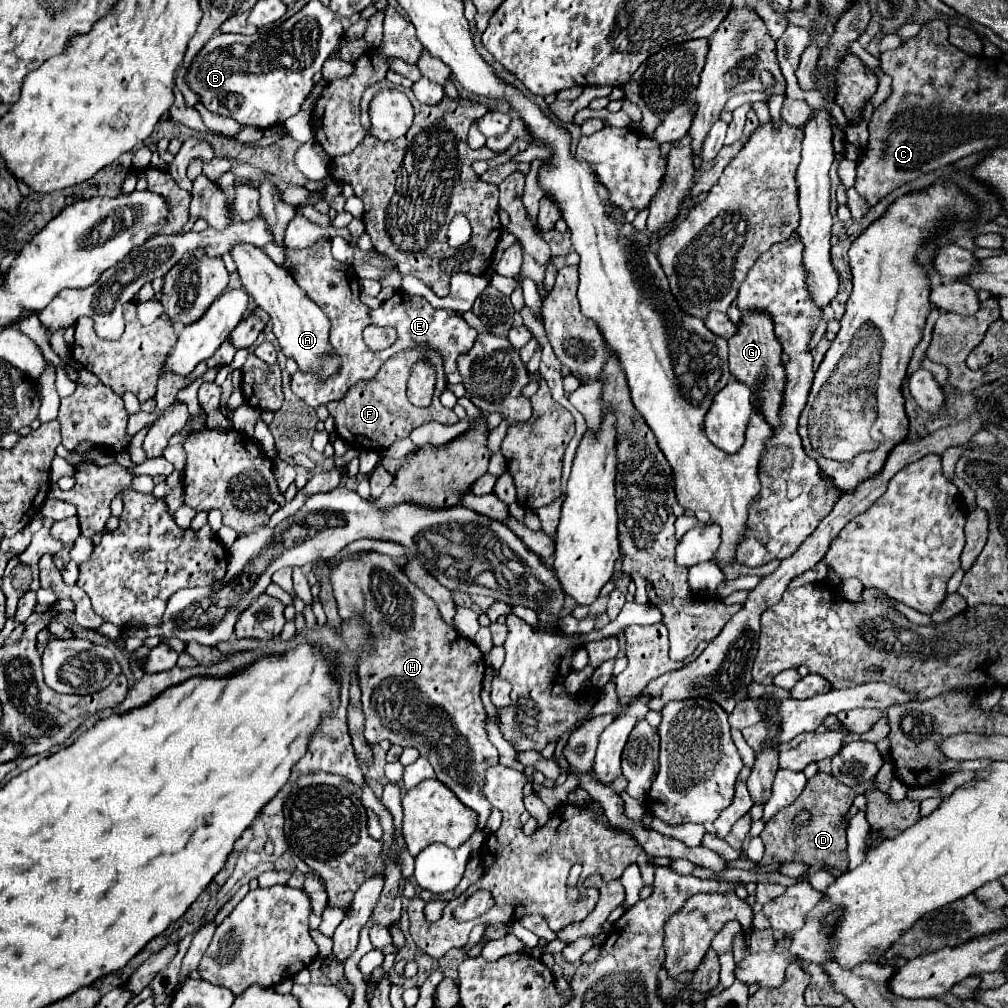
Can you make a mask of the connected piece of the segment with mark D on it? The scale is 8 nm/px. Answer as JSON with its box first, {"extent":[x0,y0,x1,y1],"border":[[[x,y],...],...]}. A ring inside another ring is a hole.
{"extent":[759,773,873,871],"border":[[[817,773],[813,779],[807,781],[807,787],[803,793],[785,809],[781,809],[763,829],[761,839],[765,843],[765,855],[759,861],[759,867],[773,863],[773,861],[801,861],[807,865],[831,865],[841,871],[847,869],[849,857],[847,857],[847,823],[845,815],[853,803],[853,797],[859,793],[865,793],[867,789],[873,789],[873,781],[865,781],[855,787],[841,785],[835,777]],[[801,809],[807,809],[811,813],[811,821],[805,823],[803,827],[797,827],[793,819],[799,815]]]}

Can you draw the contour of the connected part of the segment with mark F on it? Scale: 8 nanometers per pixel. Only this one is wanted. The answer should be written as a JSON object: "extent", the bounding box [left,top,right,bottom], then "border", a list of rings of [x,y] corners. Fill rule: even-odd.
{"extent":[329,351,459,451],"border":[[[403,351],[393,355],[377,373],[377,377],[373,381],[369,381],[369,385],[361,385],[361,389],[353,389],[353,393],[345,395],[345,401],[335,401],[329,403],[329,415],[335,419],[335,433],[351,447],[357,449],[357,443],[361,445],[361,449],[375,449],[375,451],[385,451],[393,441],[409,437],[409,433],[415,427],[421,427],[423,423],[429,421],[439,421],[443,425],[453,425],[459,421],[459,417],[453,413],[453,409],[447,409],[439,403],[439,395],[447,389],[447,381],[443,375],[443,357],[435,351]],[[421,357],[429,359],[431,365],[437,369],[437,387],[435,387],[435,395],[433,395],[433,403],[429,409],[417,409],[413,405],[409,405],[407,397],[405,397],[405,385],[409,379],[409,369],[421,361]]]}

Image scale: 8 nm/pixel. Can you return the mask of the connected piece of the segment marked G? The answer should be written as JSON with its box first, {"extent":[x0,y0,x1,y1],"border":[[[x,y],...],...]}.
{"extent":[729,313,785,427],"border":[[[745,313],[737,335],[729,339],[729,369],[733,377],[751,389],[751,403],[761,411],[771,427],[777,427],[777,413],[781,407],[781,389],[785,383],[785,365],[781,361],[781,345],[773,337],[773,323],[765,313]]]}

